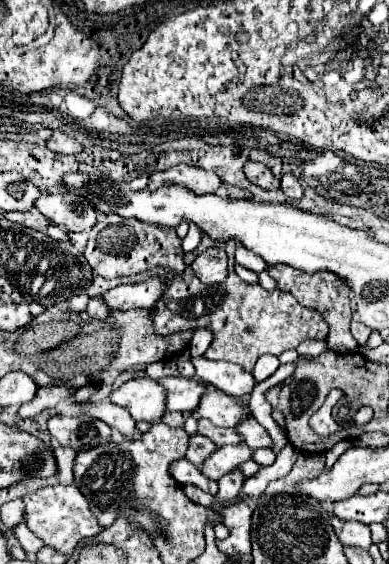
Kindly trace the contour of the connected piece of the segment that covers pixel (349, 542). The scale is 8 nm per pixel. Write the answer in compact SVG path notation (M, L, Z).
M332 516L332 526L334 526L334 532L336 532L338 540L342 544L346 544L346 546L368 548L372 544L372 540L370 540L370 528L366 524L344 522L344 520L336 520L336 516Z

